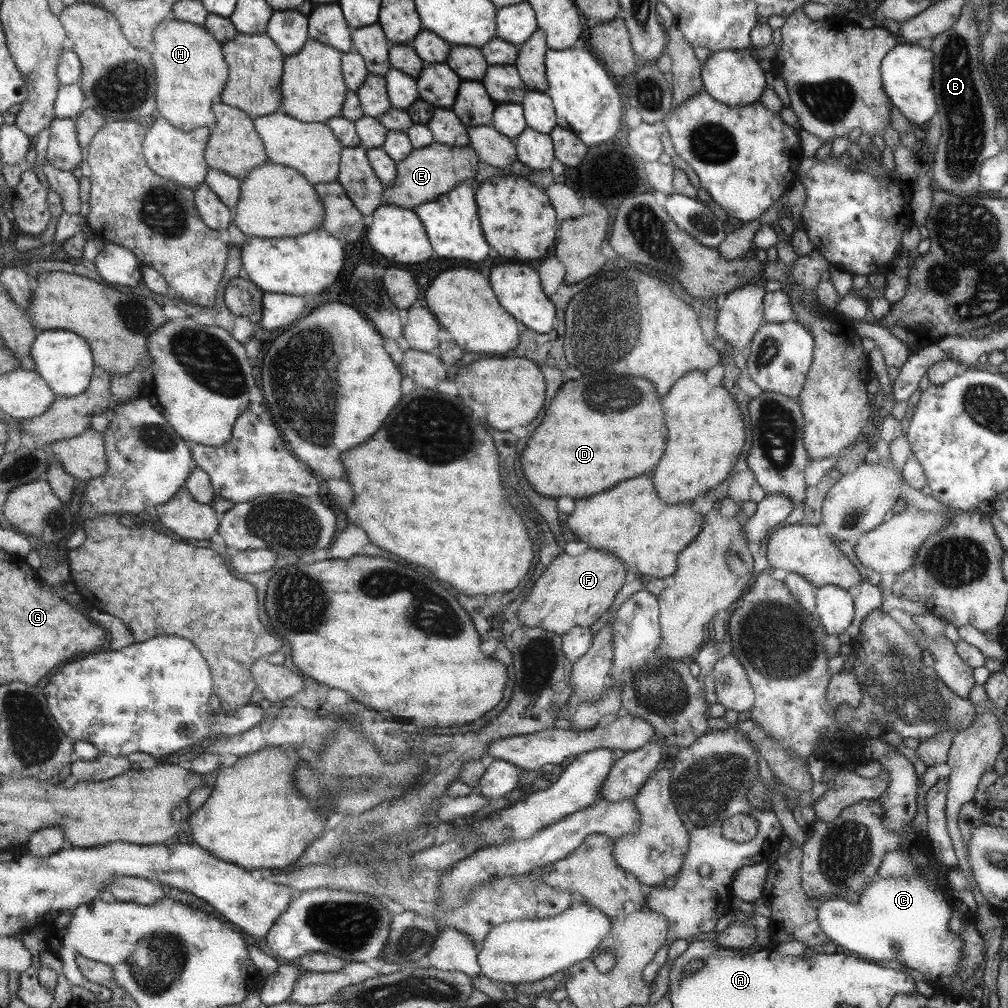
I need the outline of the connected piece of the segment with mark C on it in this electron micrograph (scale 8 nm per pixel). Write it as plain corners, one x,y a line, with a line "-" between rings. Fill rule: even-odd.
925,874
907,875
896,879
876,876
861,889
861,894
858,894
855,900
835,897
820,903
815,912
819,929
835,944
863,958
897,958
905,966
917,970
923,976
922,980
929,982
936,993
964,998
967,995
957,995
953,988
949,988
952,976
957,973
961,963
961,940
949,932
947,924
953,910
935,885
-
891,944
897,944
897,952
891,950

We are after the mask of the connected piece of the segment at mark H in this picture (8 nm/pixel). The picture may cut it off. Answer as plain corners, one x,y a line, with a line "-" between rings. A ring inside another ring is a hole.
172,18
162,21
152,33
148,52
157,62
157,110
173,127
182,131
195,130
199,127
210,131
216,126
216,116
212,114
213,98
219,99
224,85
228,82
228,63
224,61
223,46
206,32
204,27
180,22

